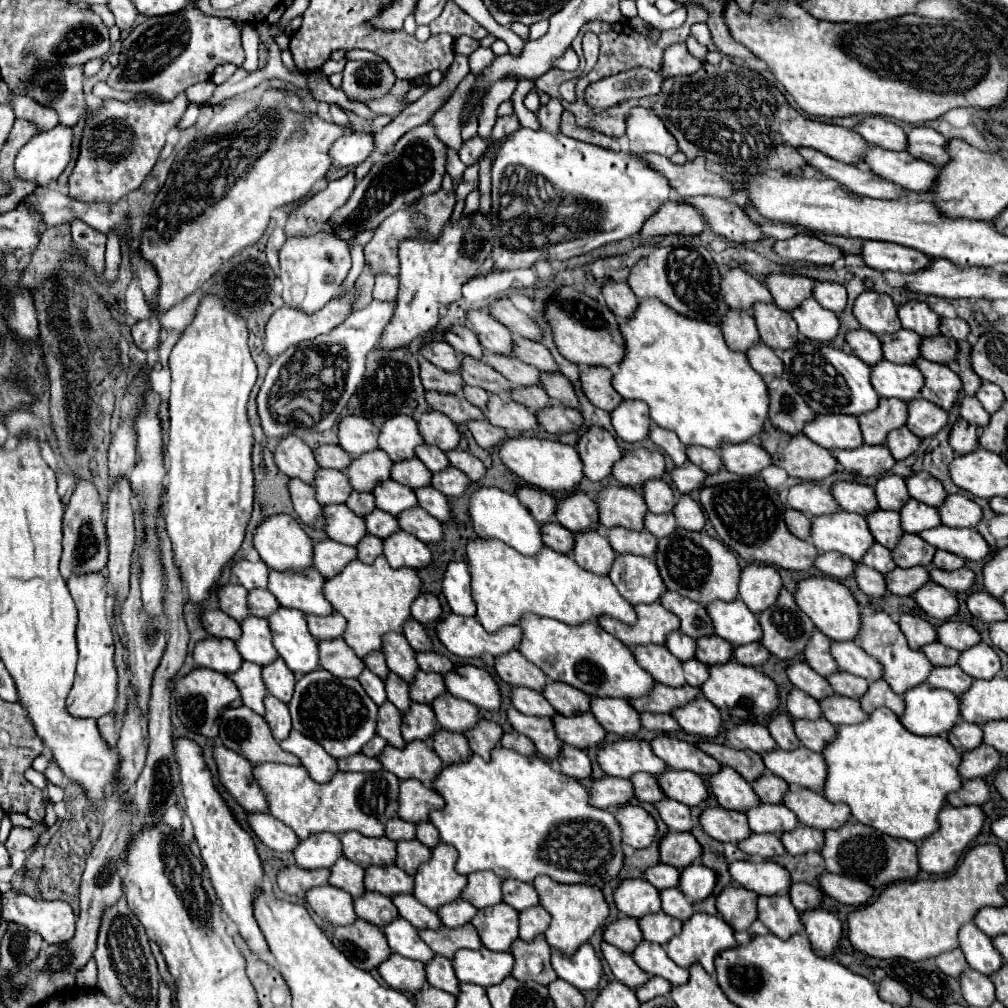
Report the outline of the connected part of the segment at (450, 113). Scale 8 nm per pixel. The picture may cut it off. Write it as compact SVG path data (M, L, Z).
M468 74L458 86L456 92L450 96L448 104L444 104L444 108L440 108L440 112L430 120L430 124L436 130L436 136L450 148L458 150L462 144L460 138L460 122L464 116L464 104L470 96L470 92L474 90L474 76Z

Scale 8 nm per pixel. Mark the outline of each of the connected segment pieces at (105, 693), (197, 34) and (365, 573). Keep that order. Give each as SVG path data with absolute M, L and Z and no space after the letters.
M100 572L88 576L72 576L68 580L68 590L78 608L78 668L74 686L66 698L66 710L74 718L100 718L114 710L118 688L116 688L116 668L114 668L114 640L106 616L106 576Z
M188 8L178 14L168 16L154 16L146 18L138 24L122 42L120 50L120 64L112 70L106 84L114 90L132 90L132 92L148 92L156 94L162 100L174 100L180 92L188 86L210 80L212 72L220 64L236 64L239 67L245 60L245 53L241 43L241 34L232 18L216 18L206 16L196 8Z
M384 556L372 564L352 560L340 574L324 582L324 596L332 608L346 618L342 640L364 658L368 652L382 648L382 634L402 632L402 624L410 618L410 604L420 594L420 578L412 568L390 568Z

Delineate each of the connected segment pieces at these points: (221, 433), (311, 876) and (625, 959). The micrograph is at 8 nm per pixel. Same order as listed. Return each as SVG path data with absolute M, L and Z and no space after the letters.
M204 296L200 300L200 306L196 310L196 316L192 320L192 324L182 332L182 338L178 340L178 344L174 346L172 354L170 354L170 370L172 370L172 388L170 388L170 430L168 430L168 486L166 486L166 530L168 536L174 544L174 560L176 566L182 574L182 580L186 582L188 588L188 600L194 604L200 604L204 598L208 598L212 586L218 582L220 578L220 570L222 566L232 560L232 556L240 550L240 544L244 540L244 530L246 524L250 520L252 514L252 486L254 486L254 478L252 478L252 460L250 460L250 452L252 452L252 428L248 424L248 416L246 416L246 404L248 404L248 396L250 390L256 382L256 364L250 356L248 350L248 328L246 322L238 316L232 314L224 308L222 300L216 296Z
M288 866L288 868L282 868L278 872L276 884L282 892L286 892L290 896L304 898L308 888L328 884L328 870L326 868L304 870L304 868L298 868L298 866Z
M602 942L600 950L602 950L602 956L608 962L608 966L610 966L610 970L618 982L624 982L630 988L636 988L650 978L648 974L644 974L644 970L638 968L638 964L632 960L630 954L614 948L608 942Z

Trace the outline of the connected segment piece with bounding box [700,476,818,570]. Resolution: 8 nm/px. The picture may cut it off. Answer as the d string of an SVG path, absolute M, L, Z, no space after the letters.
M760 476L742 478L718 486L700 488L700 504L720 540L746 562L762 562L786 570L808 570L814 566L818 550L808 540L792 536L784 524L784 504L776 490L768 488Z

